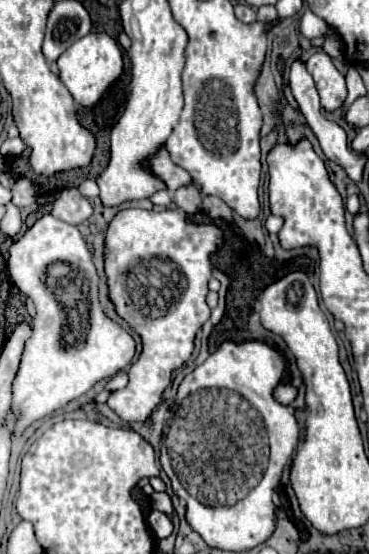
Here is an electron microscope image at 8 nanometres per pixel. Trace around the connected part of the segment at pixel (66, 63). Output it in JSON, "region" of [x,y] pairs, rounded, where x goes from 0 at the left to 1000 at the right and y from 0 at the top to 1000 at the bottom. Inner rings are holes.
{"region":[[[244,58],[211,76],[201,76],[163,105],[157,105],[157,134],[168,152],[184,159],[206,188],[244,195],[255,191],[282,162],[331,134],[331,90],[309,69],[287,58]]]}

